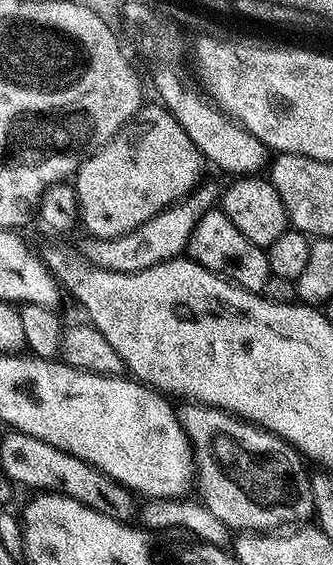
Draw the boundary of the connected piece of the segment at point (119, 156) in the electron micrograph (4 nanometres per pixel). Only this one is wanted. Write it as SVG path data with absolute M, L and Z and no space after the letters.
M144 105L104 147L87 156L75 172L73 186L78 199L78 218L82 226L87 226L88 236L97 239L121 237L137 229L137 225L149 221L149 217L187 198L200 182L199 174L202 173L203 167L205 168L205 160L199 154L197 145L189 141L189 133L181 129L179 122L168 113L166 107Z

